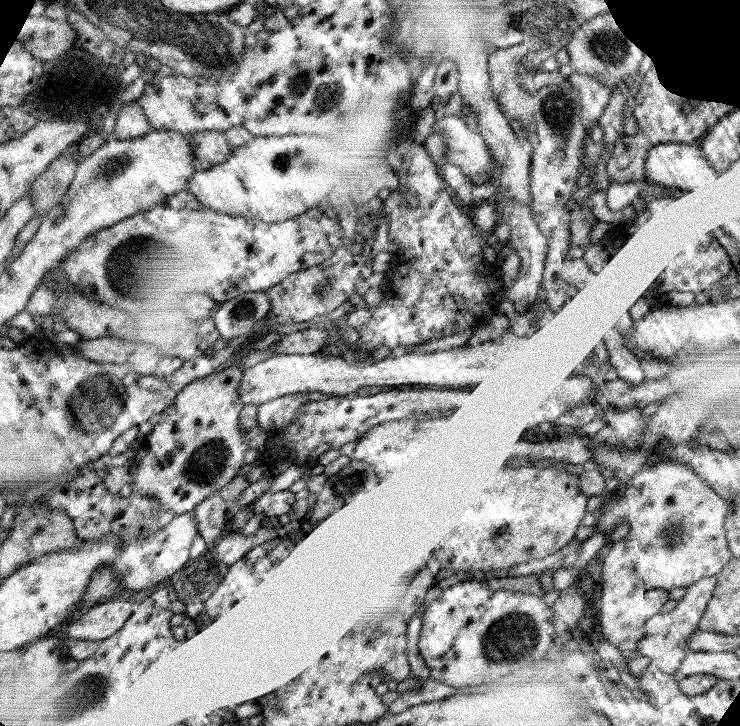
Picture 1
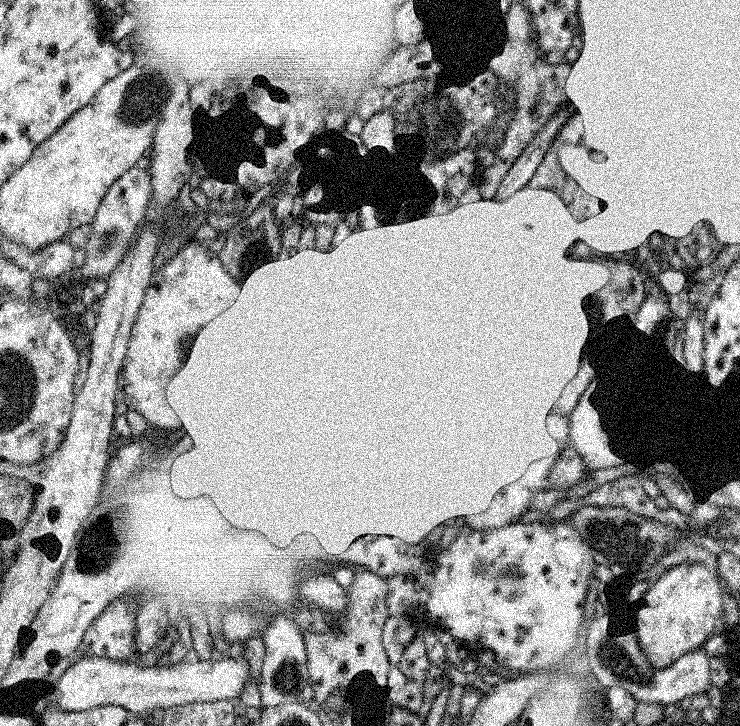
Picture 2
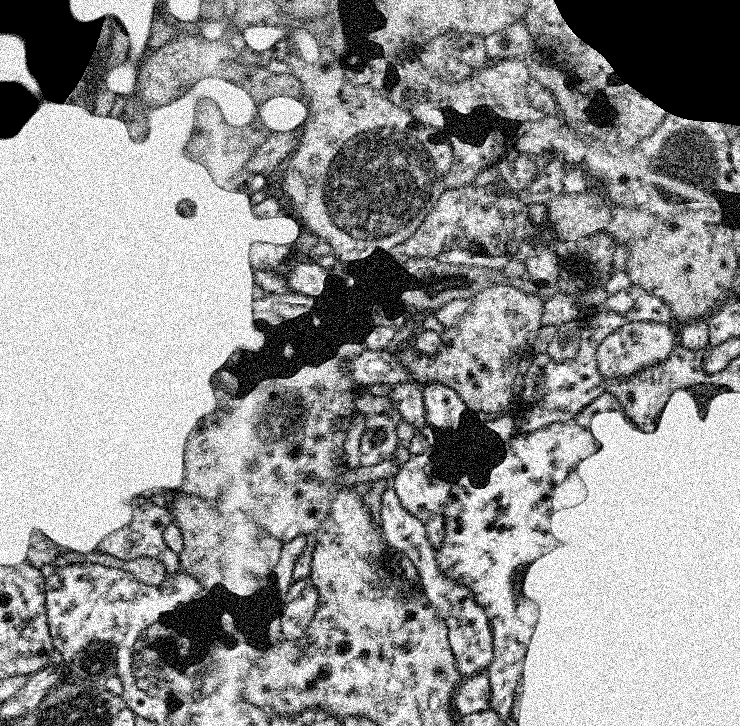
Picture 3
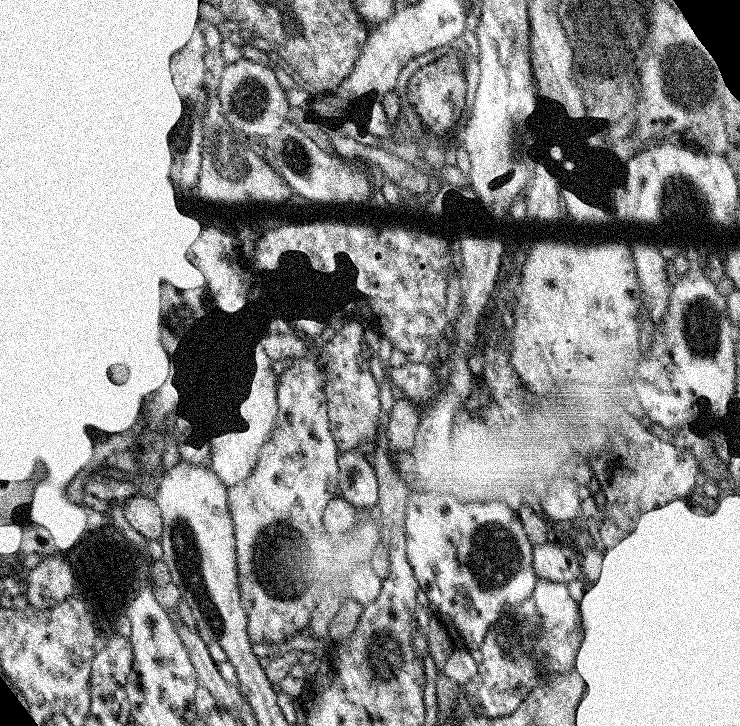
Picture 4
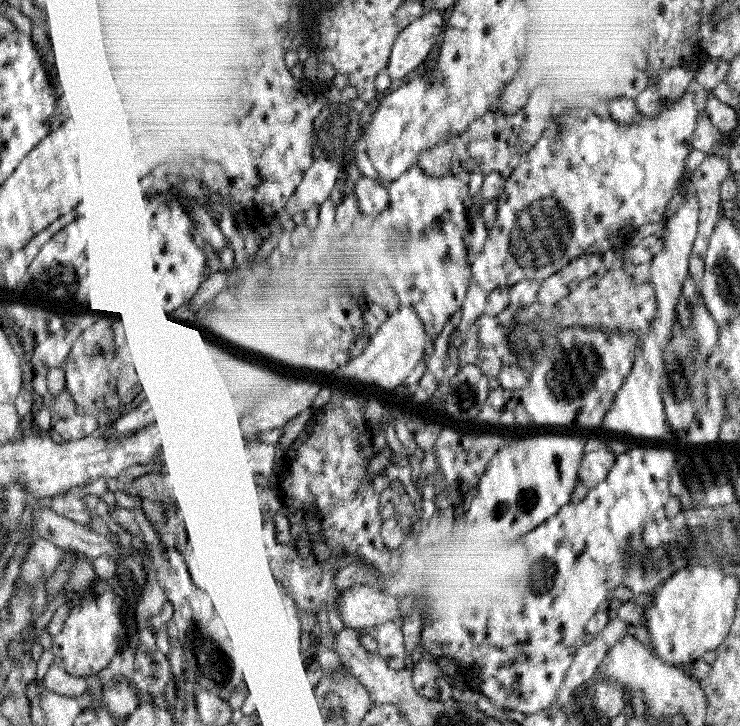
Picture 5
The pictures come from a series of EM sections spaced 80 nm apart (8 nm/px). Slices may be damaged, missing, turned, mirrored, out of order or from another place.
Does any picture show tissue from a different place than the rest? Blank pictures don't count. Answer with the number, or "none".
3

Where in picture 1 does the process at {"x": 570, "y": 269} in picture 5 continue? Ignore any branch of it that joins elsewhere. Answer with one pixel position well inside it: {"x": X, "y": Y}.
{"x": 105, "y": 349}

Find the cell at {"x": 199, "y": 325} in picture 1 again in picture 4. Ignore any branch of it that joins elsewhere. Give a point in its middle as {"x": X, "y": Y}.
{"x": 364, "y": 529}

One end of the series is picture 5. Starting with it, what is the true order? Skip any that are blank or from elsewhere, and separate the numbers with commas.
5, 1, 4, 2

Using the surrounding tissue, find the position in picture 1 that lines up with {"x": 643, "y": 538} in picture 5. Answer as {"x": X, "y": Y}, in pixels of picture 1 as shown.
{"x": 192, "y": 58}

